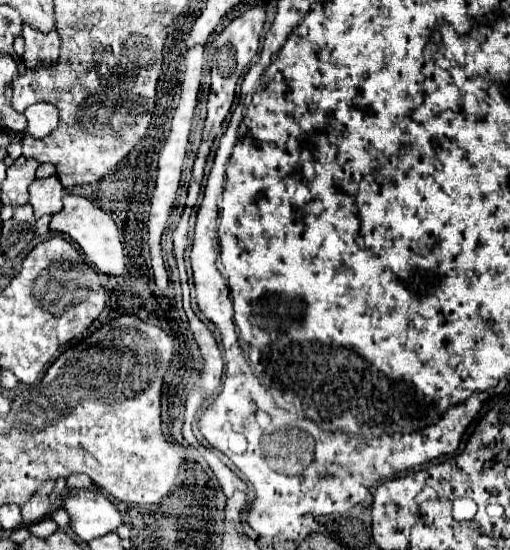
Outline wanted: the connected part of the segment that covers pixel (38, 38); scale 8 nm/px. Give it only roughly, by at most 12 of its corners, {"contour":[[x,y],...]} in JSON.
{"contour":[[23,24],[25,66],[59,58],[57,30],[39,32]]}

